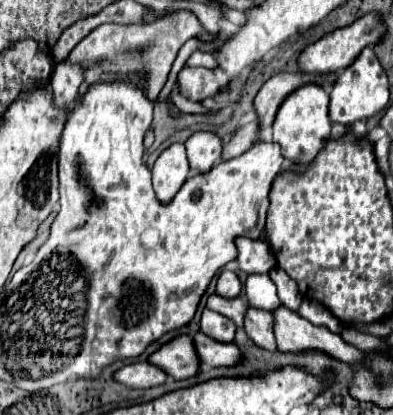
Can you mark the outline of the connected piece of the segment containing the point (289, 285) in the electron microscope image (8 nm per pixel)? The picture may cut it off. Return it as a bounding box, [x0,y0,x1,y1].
[269,268,301,310]

